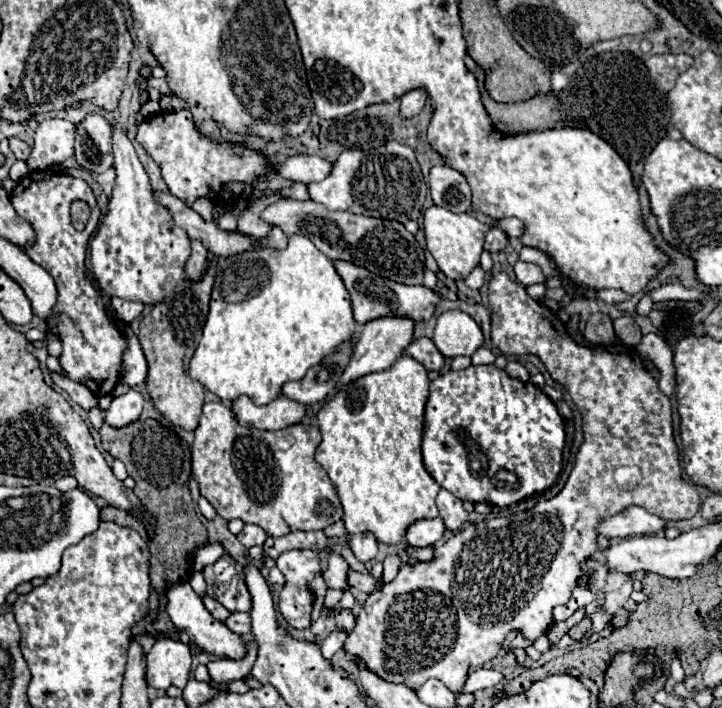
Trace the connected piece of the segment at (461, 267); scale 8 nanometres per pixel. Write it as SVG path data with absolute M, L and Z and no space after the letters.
M430 206L424 210L424 238L426 238L426 248L438 262L440 270L452 278L452 280L464 280L470 270L480 262L480 254L484 250L484 236L494 224L484 224L476 220L474 216L462 212L454 214L442 206Z

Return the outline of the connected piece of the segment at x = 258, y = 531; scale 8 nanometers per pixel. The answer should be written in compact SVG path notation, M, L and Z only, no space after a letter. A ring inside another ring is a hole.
M246 524L244 530L238 534L238 540L244 548L252 548L256 544L262 544L266 538L268 538L266 532L260 526L254 526L254 524Z

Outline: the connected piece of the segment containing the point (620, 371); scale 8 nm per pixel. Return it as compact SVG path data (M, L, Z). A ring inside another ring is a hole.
M494 272L490 282L488 282L488 298L490 298L490 322L492 322L492 330L490 330L490 338L492 338L492 344L494 348L498 348L502 354L506 356L520 356L520 354L534 354L538 356L546 370L550 372L552 380L556 380L558 384L562 384L576 408L580 410L582 414L582 432L584 432L584 442L582 446L578 448L578 454L576 454L576 460L574 460L574 468L564 484L564 488L550 500L540 500L534 508L526 510L526 512L516 512L512 516L502 516L502 518L492 518L492 520L480 520L480 522L474 522L474 524L468 524L466 528L460 528L456 530L456 534L446 542L442 544L438 550L436 550L436 558L432 558L430 562L416 562L416 564L404 564L398 572L398 576L390 582L390 584L384 584L378 592L372 592L368 596L368 600L364 602L360 614L358 614L358 622L354 626L354 630L348 634L346 642L344 642L344 648L350 652L352 660L354 662L364 662L374 674L380 674L380 678L388 680L388 682L396 682L396 684L406 684L408 688L416 690L416 686L422 686L428 678L436 678L440 680L448 690L452 692L462 692L462 686L468 678L468 668L478 668L478 666L484 666L486 662L490 662L492 658L498 656L500 648L502 648L502 642L506 638L506 634L510 630L518 630L520 634L524 634L524 638L528 638L530 642L536 642L550 626L552 626L552 610L554 606L558 604L566 604L572 596L572 590L574 586L578 584L578 578L582 574L582 564L596 552L596 538L598 538L598 524L602 520L606 520L608 516L614 516L618 514L620 510L628 508L628 506L642 506L646 508L648 512L664 518L664 520L682 520L682 518L692 518L698 510L700 510L700 498L698 498L698 492L694 486L690 486L688 482L682 484L682 470L680 470L680 462L678 462L678 448L676 448L676 442L674 442L674 434L672 434L672 408L670 408L670 400L660 392L656 380L644 370L644 364L636 352L636 348L630 348L630 346L580 346L576 344L568 332L558 332L558 328L564 328L562 326L562 320L550 310L546 308L544 304L532 300L524 286L510 280L506 272ZM628 472L640 472L640 478L628 478ZM616 476L622 478L622 486L616 482Z

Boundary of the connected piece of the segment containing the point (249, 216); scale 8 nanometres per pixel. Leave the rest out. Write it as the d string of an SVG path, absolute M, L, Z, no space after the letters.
M272 194L272 196L266 196L266 198L254 202L246 212L242 212L242 216L238 220L238 230L244 230L244 234L252 234L252 236L258 236L258 238L268 234L270 224L260 220L260 214L262 214L264 206L268 206L268 202L276 202L280 198L282 198L280 194Z

